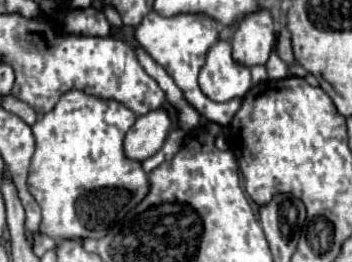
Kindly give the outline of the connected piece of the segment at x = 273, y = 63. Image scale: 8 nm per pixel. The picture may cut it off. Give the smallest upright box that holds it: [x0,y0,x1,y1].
[265,52,289,80]

